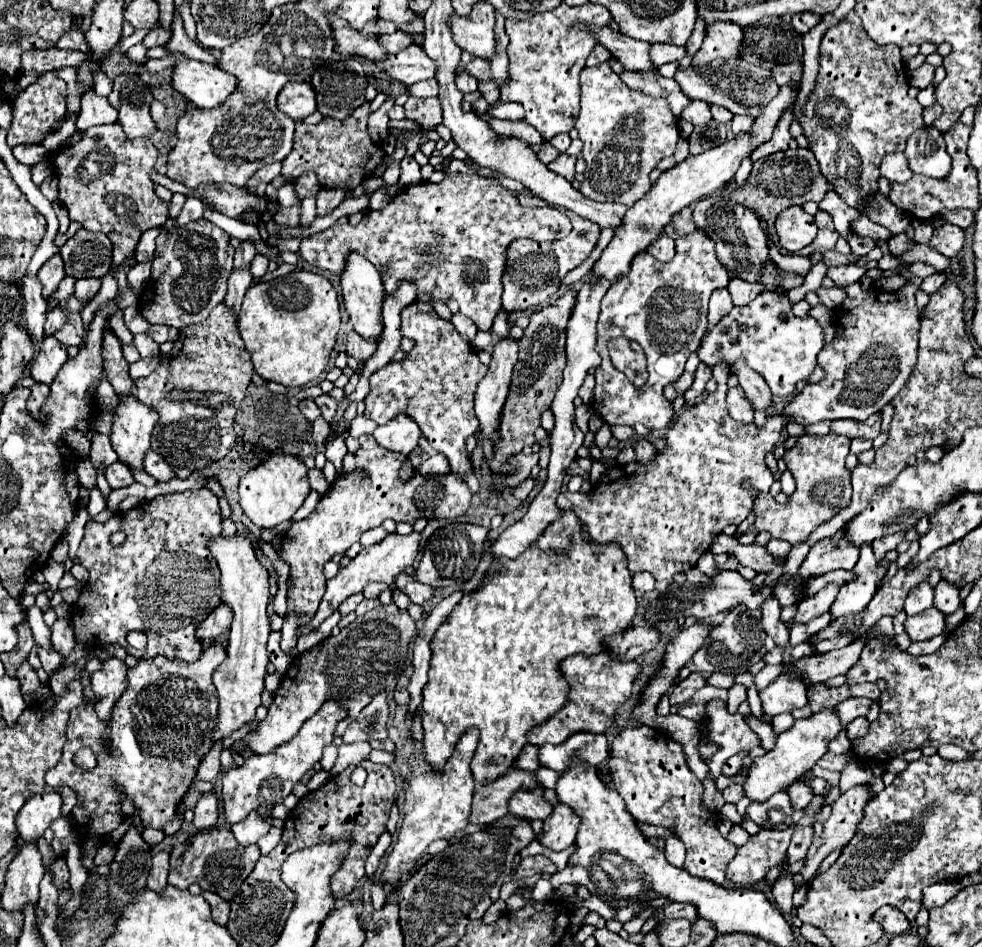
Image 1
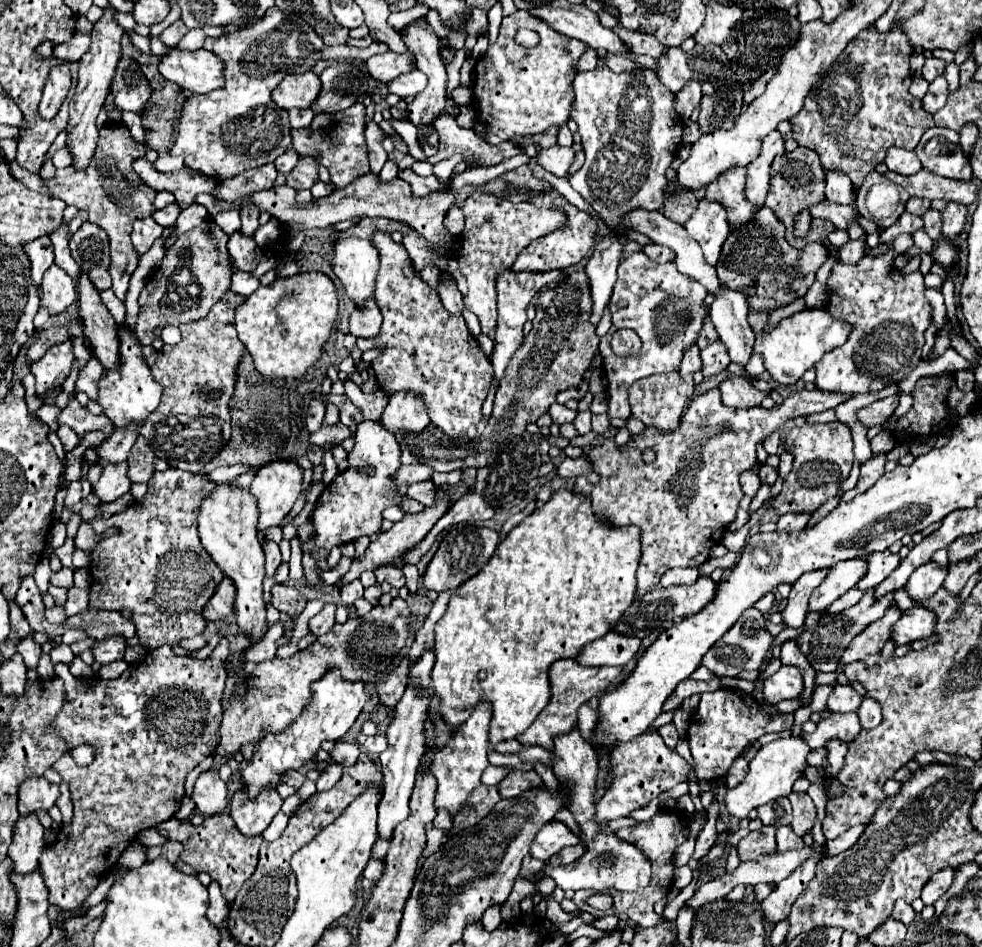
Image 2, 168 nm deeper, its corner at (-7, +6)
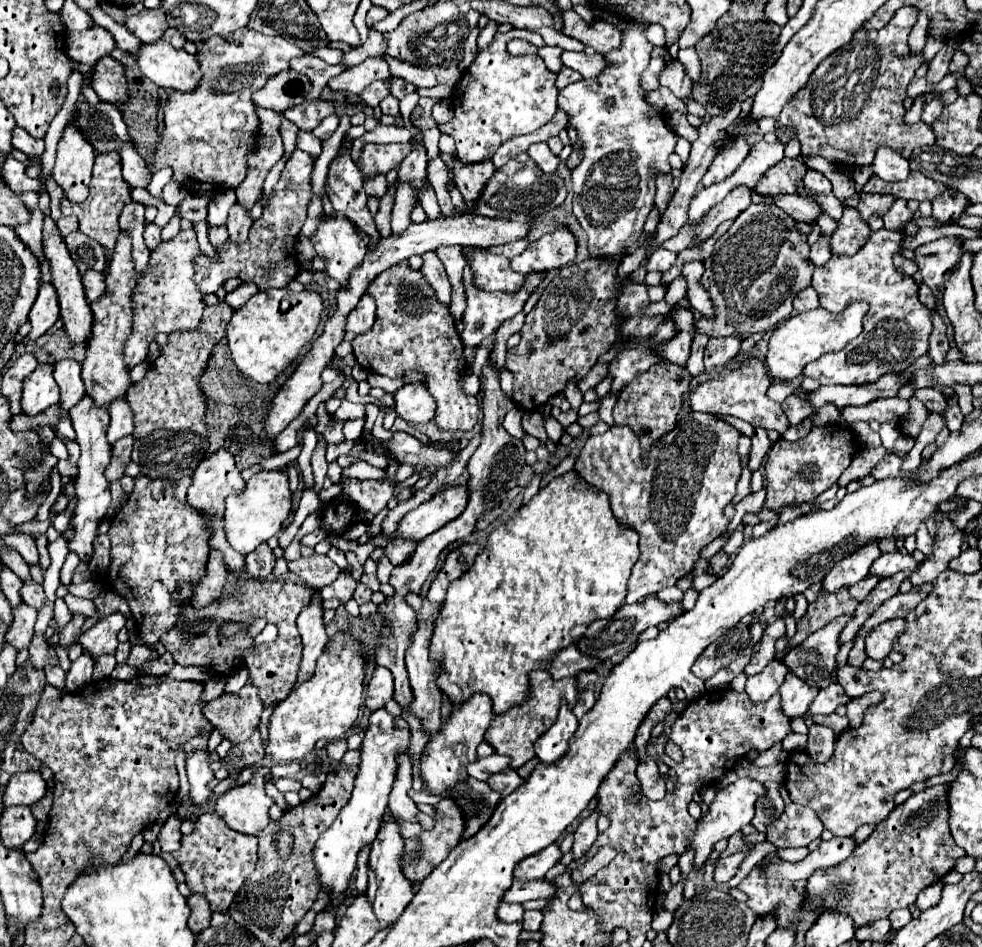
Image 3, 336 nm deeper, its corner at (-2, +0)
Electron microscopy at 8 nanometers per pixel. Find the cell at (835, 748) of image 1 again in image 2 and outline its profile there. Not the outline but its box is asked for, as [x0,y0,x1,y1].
[800,712,862,750]

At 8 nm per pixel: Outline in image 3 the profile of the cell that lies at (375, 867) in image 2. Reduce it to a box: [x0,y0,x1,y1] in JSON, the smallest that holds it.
[355,845,371,894]

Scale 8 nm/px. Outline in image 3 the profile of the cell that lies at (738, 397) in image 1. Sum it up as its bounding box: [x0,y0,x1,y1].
[689,358,789,434]

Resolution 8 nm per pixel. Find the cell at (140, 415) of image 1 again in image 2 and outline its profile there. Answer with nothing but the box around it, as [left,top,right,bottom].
[98,324,162,428]

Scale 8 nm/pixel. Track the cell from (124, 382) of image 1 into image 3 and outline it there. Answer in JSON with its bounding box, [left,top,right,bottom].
[43,216,93,344]

